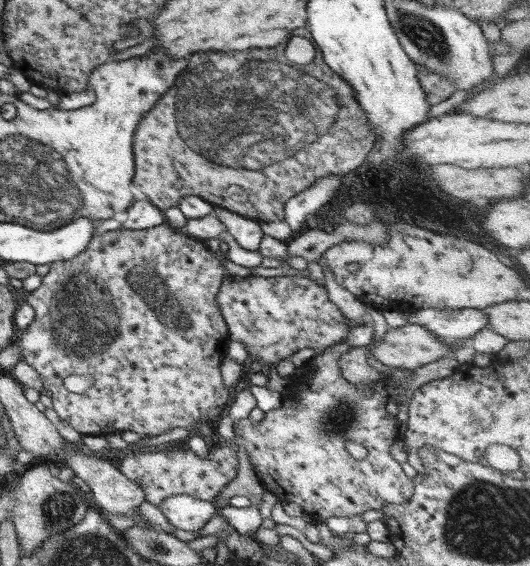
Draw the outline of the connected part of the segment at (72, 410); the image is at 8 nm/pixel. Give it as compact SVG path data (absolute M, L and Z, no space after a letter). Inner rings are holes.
M169 224L147 228L145 230L113 230L101 236L93 236L85 251L67 261L53 262L50 270L37 290L27 292L27 303L34 309L33 322L16 336L16 341L22 350L22 359L39 374L44 388L51 397L58 416L67 420L81 435L110 435L121 434L125 430L137 432L145 437L155 437L173 430L186 428L192 435L196 432L195 424L205 419L216 418L217 412L229 400L229 387L221 380L221 362L226 356L230 334L223 315L217 310L215 298L223 278L227 276L221 260L209 252L203 240L190 237L185 231L176 230ZM71 374L91 376L95 384L85 394L69 392L64 387L64 379Z

